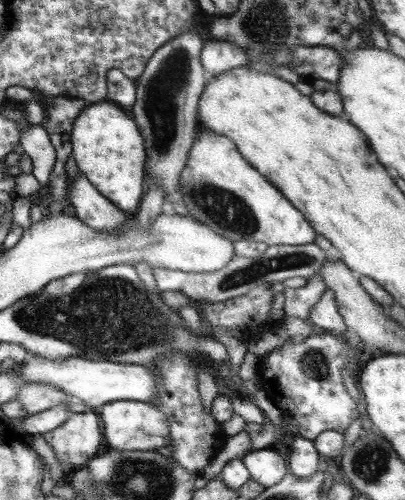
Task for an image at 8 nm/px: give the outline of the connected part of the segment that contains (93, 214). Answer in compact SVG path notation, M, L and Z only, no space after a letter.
M79 174L70 179L67 202L74 207L74 215L94 231L113 231L125 225L128 215L108 199L102 197L86 177Z

